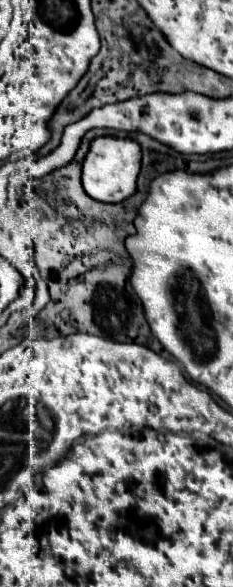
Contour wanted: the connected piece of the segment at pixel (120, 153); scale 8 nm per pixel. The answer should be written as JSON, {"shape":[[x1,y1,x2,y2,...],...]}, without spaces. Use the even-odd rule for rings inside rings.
{"shape":[[97,136,91,140,89,152,83,160,83,188,99,202,123,202,135,194,135,180,141,168,141,146,133,138]]}

